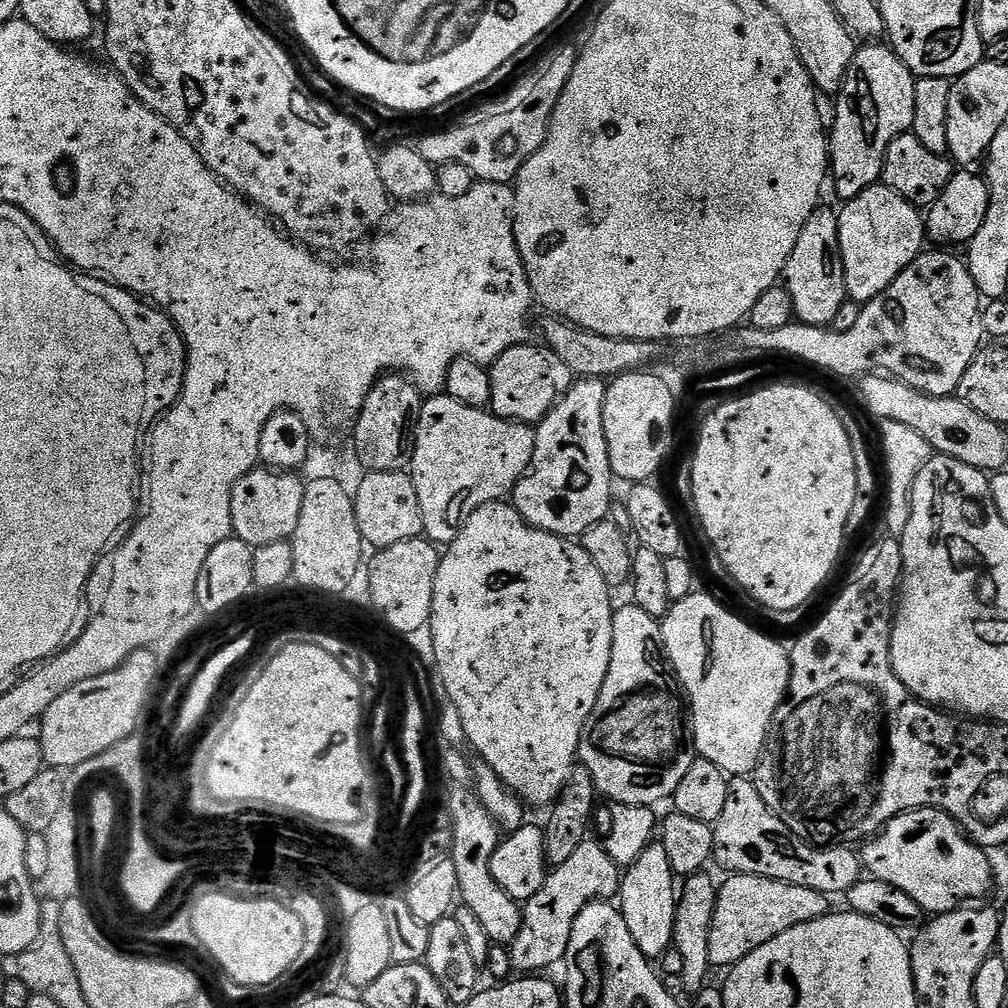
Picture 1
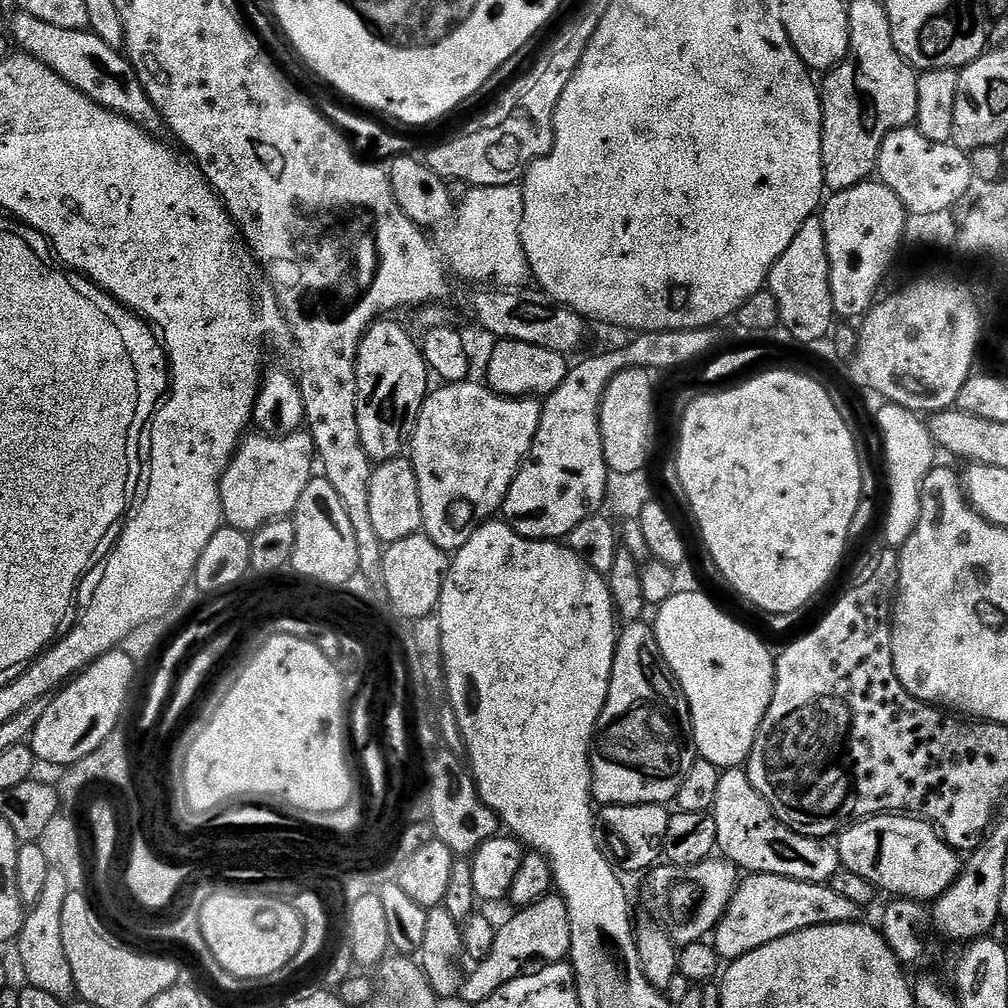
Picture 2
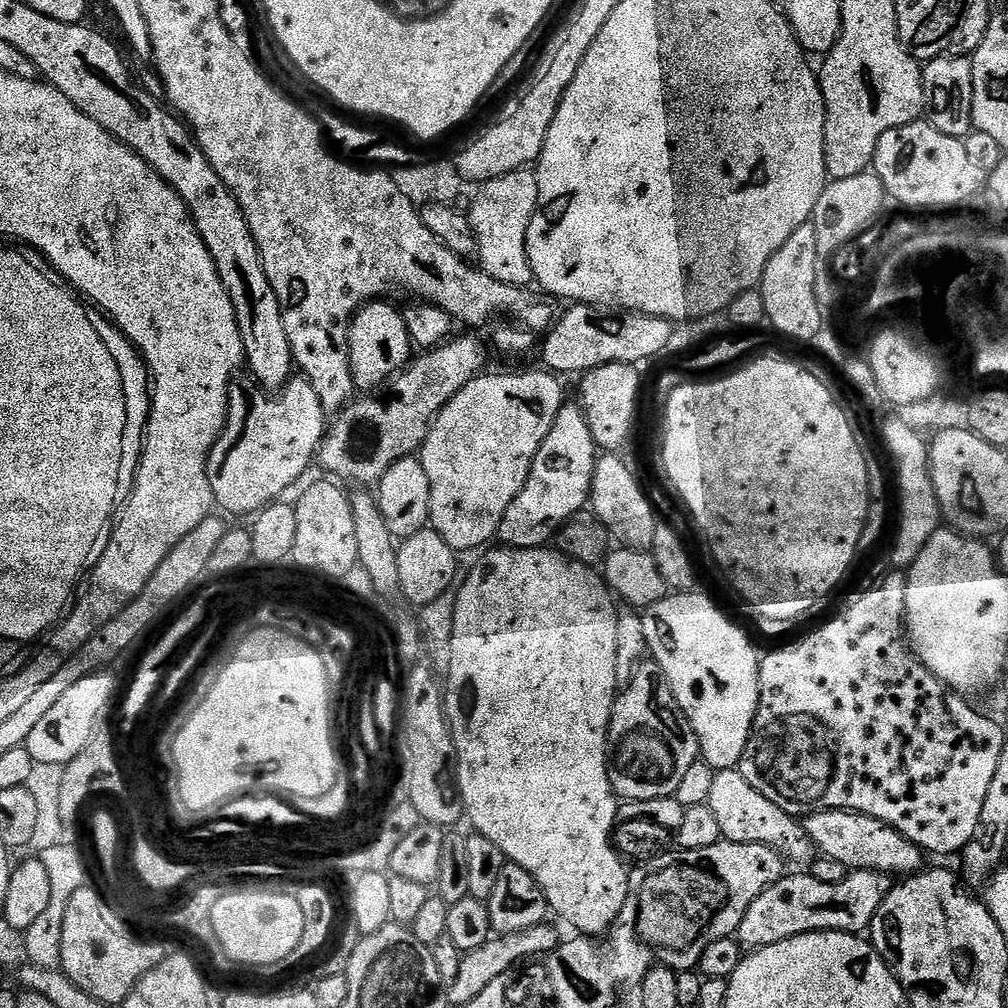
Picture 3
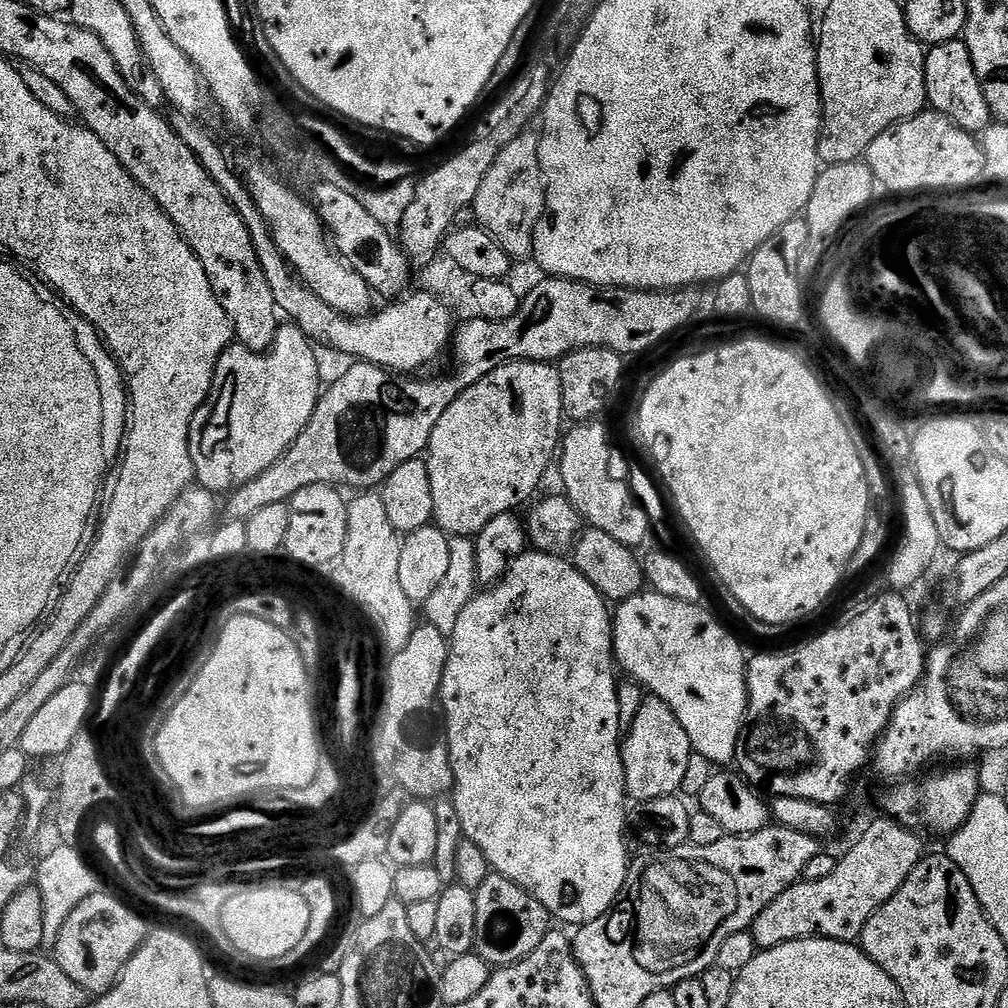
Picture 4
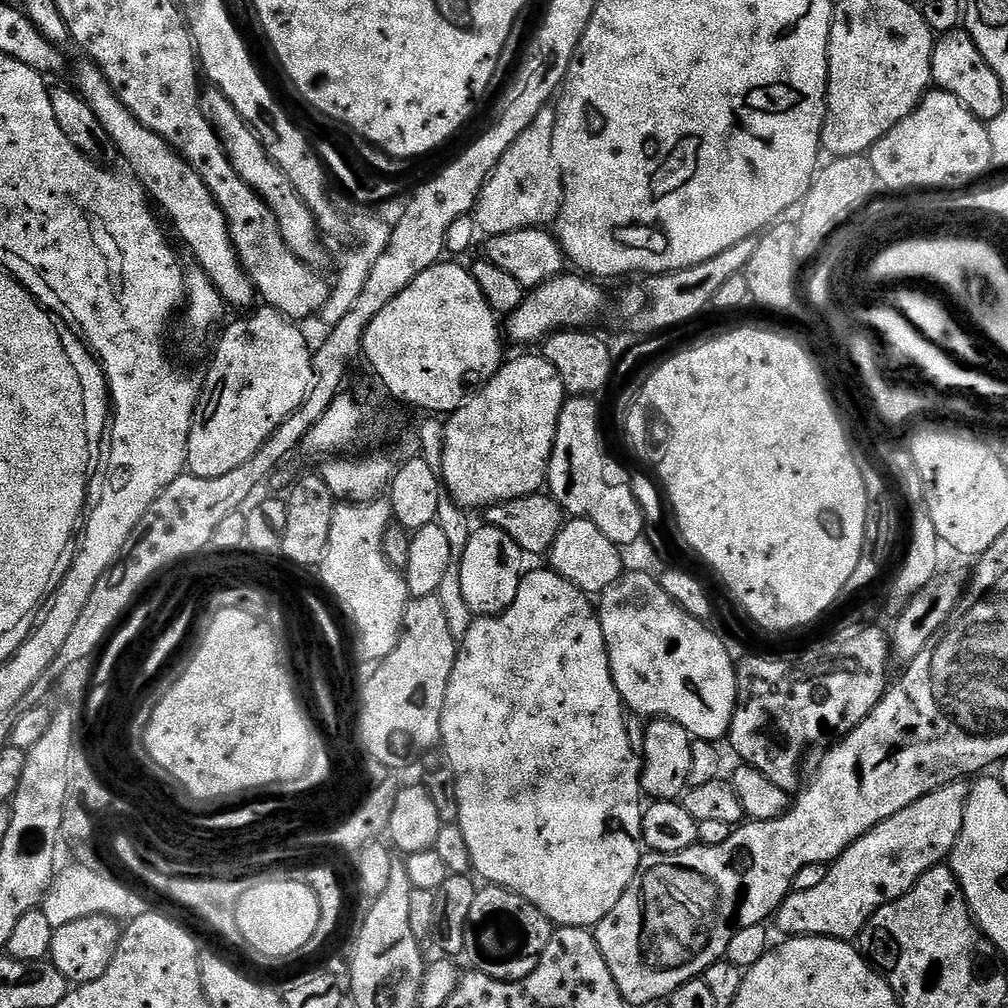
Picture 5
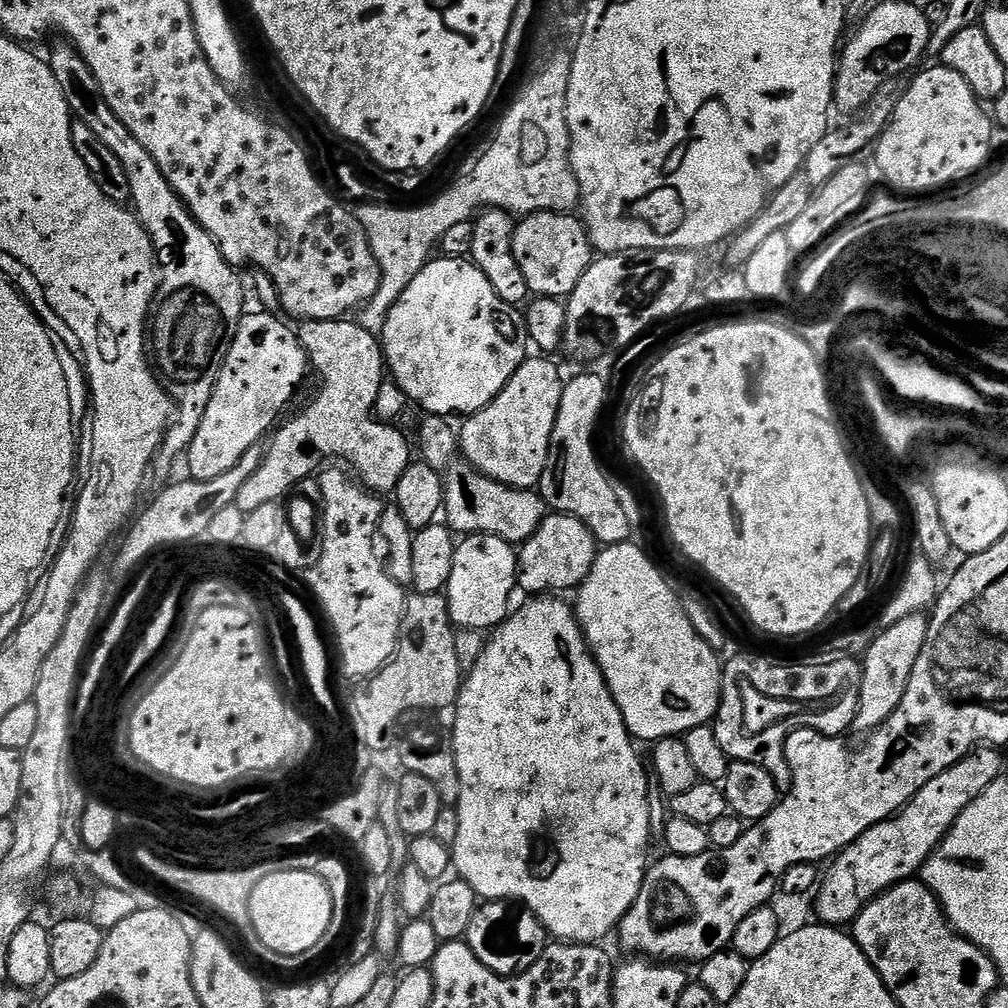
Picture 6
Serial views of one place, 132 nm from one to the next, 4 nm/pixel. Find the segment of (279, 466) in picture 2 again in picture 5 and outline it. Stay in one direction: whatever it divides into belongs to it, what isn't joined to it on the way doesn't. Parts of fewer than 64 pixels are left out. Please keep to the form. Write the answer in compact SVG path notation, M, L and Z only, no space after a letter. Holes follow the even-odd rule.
M260 306L248 315L252 314L223 329L224 337L215 341L216 357L199 389L200 400L192 419L186 465L187 471L198 478L222 478L222 474L230 474L230 470L242 466L242 462L252 458L272 437L274 430L302 406L312 388L313 349L308 348L307 338L296 329L299 327L275 308Z

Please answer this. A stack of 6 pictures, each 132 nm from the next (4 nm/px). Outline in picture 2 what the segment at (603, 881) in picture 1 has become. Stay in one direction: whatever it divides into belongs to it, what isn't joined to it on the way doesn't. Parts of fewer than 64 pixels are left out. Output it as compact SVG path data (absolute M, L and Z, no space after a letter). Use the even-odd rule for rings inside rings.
M558 894L543 896L537 904L529 908L519 909L504 925L496 928L493 948L487 957L475 965L473 972L467 973L466 979L460 986L459 999L465 1000L468 1006L475 1006L490 994L494 994L506 982L521 975L529 967L531 960L539 962L560 962L571 953L572 927L568 917L568 907Z

